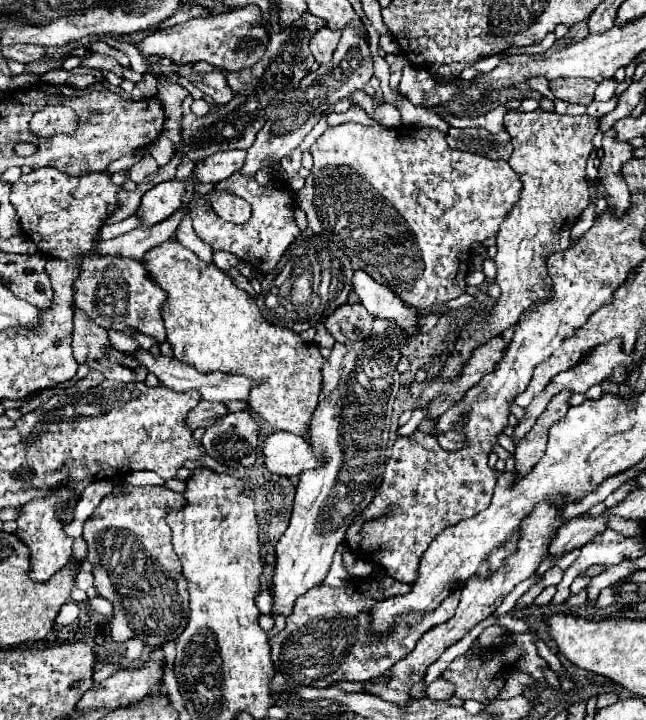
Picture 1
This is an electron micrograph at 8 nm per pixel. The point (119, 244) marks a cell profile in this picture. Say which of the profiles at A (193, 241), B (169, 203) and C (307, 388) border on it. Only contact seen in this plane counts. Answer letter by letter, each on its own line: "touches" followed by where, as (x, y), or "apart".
A: touches (179, 223)
B: touches (159, 222)
C: touches (155, 245)

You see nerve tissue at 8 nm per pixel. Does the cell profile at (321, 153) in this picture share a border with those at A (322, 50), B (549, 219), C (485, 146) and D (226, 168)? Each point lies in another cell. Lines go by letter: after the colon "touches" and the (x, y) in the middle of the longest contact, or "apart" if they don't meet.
A: apart
B: touches (519, 197)
C: touches (471, 152)
D: apart

